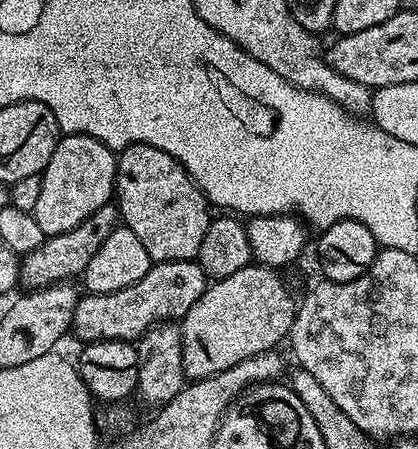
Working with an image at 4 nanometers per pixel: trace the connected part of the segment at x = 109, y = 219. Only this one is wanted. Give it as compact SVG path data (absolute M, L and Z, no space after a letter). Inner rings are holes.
M110 202L95 210L91 218L83 218L75 230L67 230L67 234L48 237L35 250L19 260L19 280L26 289L45 288L48 284L60 284L80 277L87 270L87 262L95 258L99 246L103 246L103 238L118 227L119 213L116 203Z

